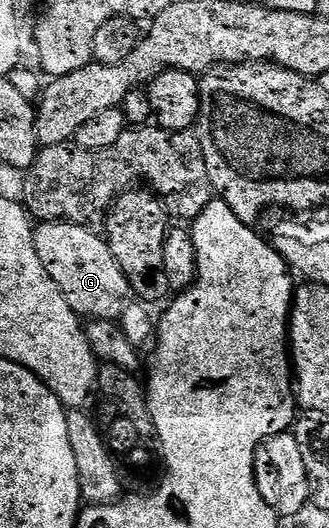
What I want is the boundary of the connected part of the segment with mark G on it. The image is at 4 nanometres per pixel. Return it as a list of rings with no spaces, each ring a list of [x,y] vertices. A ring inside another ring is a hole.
[[[43,222],[34,229],[33,239],[39,260],[43,260],[43,268],[47,268],[47,276],[55,280],[78,316],[85,320],[117,322],[130,306],[134,292],[108,241],[98,234],[90,227],[70,222]]]

